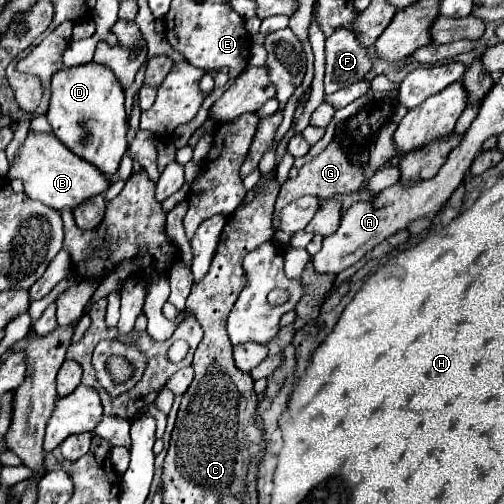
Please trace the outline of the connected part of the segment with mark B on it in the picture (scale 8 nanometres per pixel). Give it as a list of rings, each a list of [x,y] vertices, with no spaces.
[[[32,130],[28,132],[24,144],[16,150],[14,162],[8,170],[8,178],[10,180],[20,178],[24,184],[24,192],[30,198],[40,200],[42,204],[56,210],[62,210],[64,206],[76,208],[84,200],[106,192],[110,186],[104,174],[96,170],[96,166],[72,154],[52,132],[46,134],[46,132],[32,132]]]

